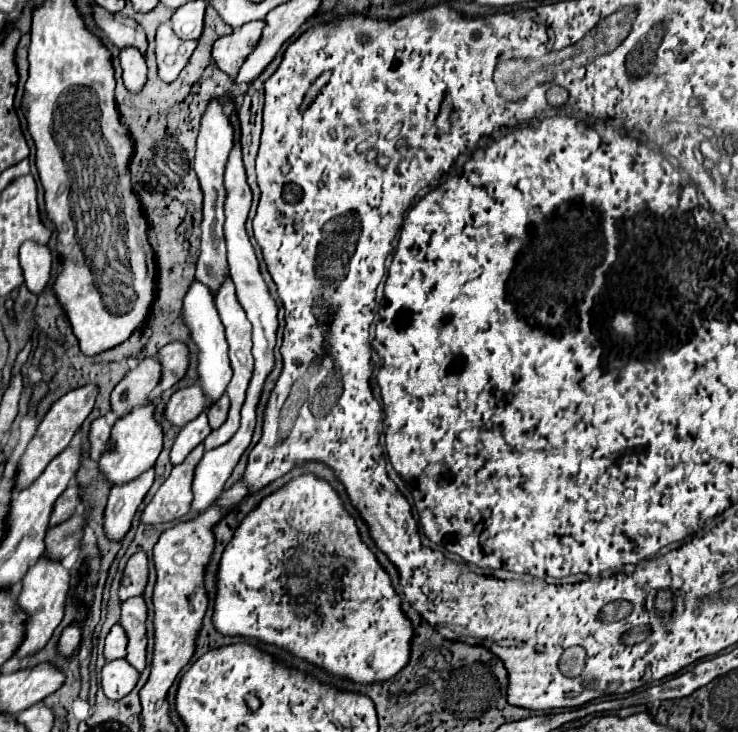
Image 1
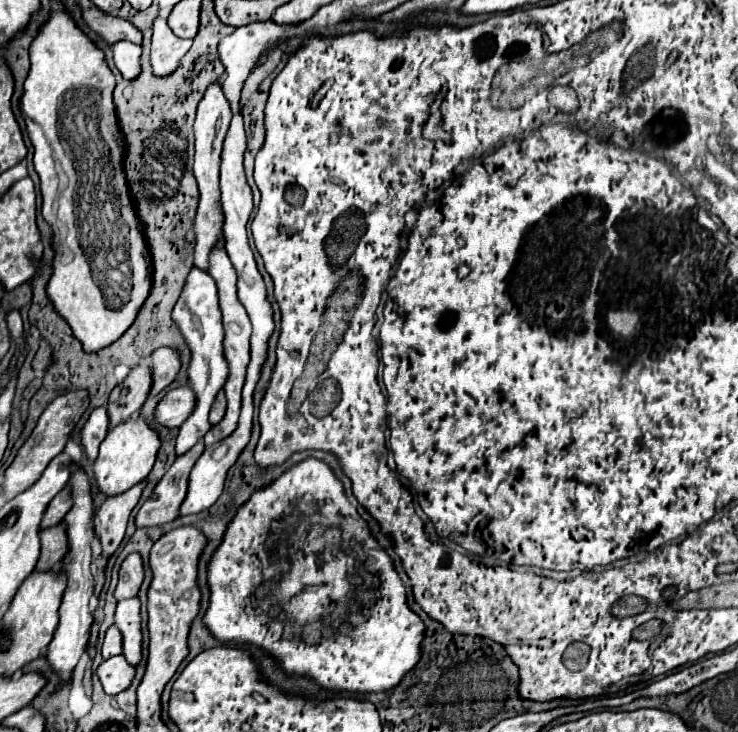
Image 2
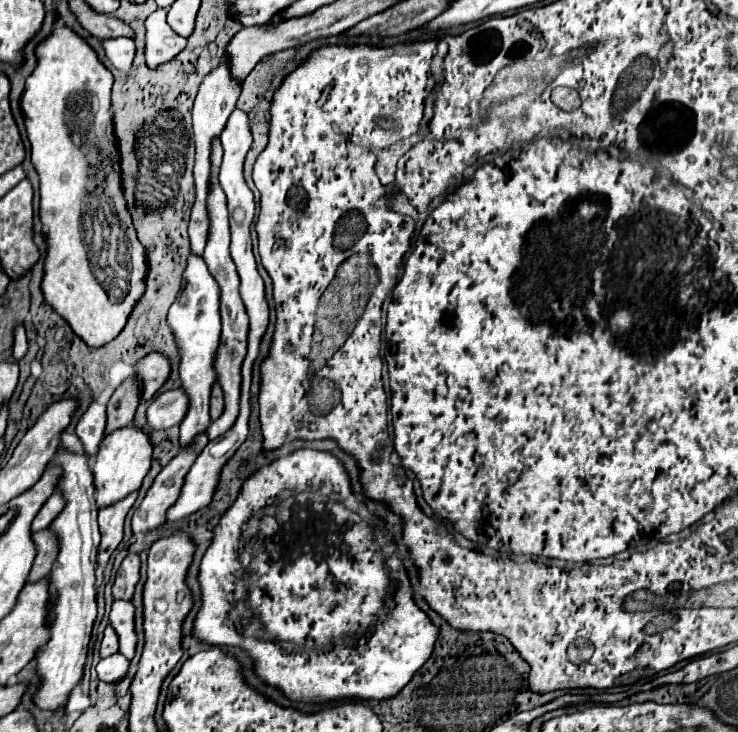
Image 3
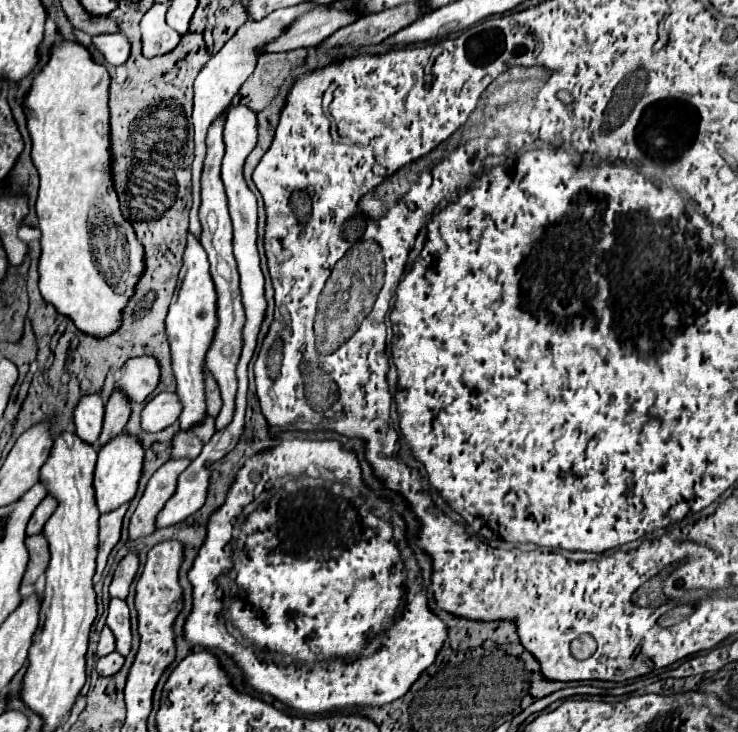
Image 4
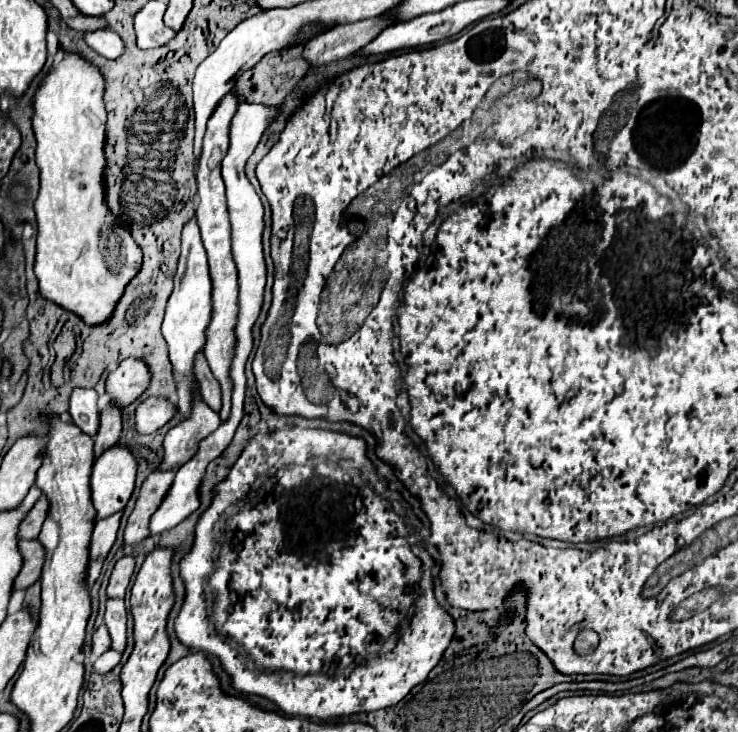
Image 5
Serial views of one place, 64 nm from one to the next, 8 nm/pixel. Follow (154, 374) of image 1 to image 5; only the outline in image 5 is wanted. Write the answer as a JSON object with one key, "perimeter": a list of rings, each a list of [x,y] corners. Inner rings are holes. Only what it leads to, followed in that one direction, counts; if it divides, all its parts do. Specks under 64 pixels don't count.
{"perimeter":[[[108,404],[102,412],[100,412],[100,428],[94,436],[94,458],[100,458],[102,452],[110,446],[114,446],[120,438],[120,430],[122,430],[122,418],[120,418],[120,410],[112,404]]]}

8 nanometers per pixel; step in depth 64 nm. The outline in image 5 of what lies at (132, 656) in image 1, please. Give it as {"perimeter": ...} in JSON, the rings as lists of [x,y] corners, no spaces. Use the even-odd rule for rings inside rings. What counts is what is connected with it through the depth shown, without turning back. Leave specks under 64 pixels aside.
{"perimeter":[[[120,598],[106,600],[104,624],[112,638],[112,650],[124,652],[124,648],[126,648],[126,606],[124,606],[124,600],[120,600]]]}

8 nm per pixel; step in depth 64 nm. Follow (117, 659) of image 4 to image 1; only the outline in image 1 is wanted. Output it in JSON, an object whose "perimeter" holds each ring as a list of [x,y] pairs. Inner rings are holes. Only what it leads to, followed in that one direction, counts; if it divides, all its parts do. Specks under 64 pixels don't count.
{"perimeter":[[[124,658],[112,660],[102,668],[102,690],[108,698],[118,700],[136,686],[138,678],[140,672],[136,672],[136,668],[132,668],[132,664],[128,664]]]}

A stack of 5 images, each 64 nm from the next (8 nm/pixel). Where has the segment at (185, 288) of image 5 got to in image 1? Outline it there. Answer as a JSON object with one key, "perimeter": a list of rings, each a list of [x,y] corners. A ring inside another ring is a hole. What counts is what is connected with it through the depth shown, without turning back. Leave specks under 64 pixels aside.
{"perimeter":[[[194,280],[182,300],[180,314],[182,314],[186,328],[190,330],[192,342],[198,348],[198,368],[196,368],[198,384],[200,384],[204,396],[210,402],[216,402],[232,378],[232,368],[230,368],[230,360],[228,360],[228,344],[224,338],[224,326],[220,322],[220,316],[216,312],[216,304],[214,304],[214,292],[210,288],[206,288],[204,282]],[[204,410],[198,418],[190,420],[190,422],[180,430],[180,434],[178,434],[178,438],[176,438],[174,446],[172,446],[172,454],[170,454],[172,464],[180,464],[180,462],[190,454],[190,450],[192,450],[194,446],[198,446],[198,444],[208,436],[210,430],[212,430],[212,428],[210,428],[210,424],[208,424],[208,416],[206,416],[206,410]]]}

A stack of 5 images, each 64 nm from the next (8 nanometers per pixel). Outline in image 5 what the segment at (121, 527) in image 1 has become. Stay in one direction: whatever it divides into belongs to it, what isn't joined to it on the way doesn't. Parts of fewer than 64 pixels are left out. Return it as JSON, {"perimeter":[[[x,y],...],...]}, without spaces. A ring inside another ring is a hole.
{"perimeter":[[[122,512],[110,516],[110,518],[104,518],[104,520],[96,522],[96,526],[94,526],[92,540],[88,546],[88,552],[90,552],[90,564],[86,568],[86,584],[88,586],[92,586],[96,582],[96,578],[100,576],[102,562],[106,560],[106,556],[108,556],[114,540],[116,540],[120,516],[122,516]]]}

